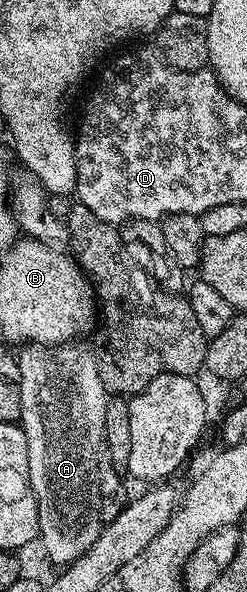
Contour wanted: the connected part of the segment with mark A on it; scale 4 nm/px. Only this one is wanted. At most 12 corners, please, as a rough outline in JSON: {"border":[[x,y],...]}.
{"border":[[76,343],[19,350],[38,545],[98,539],[110,394]]}

